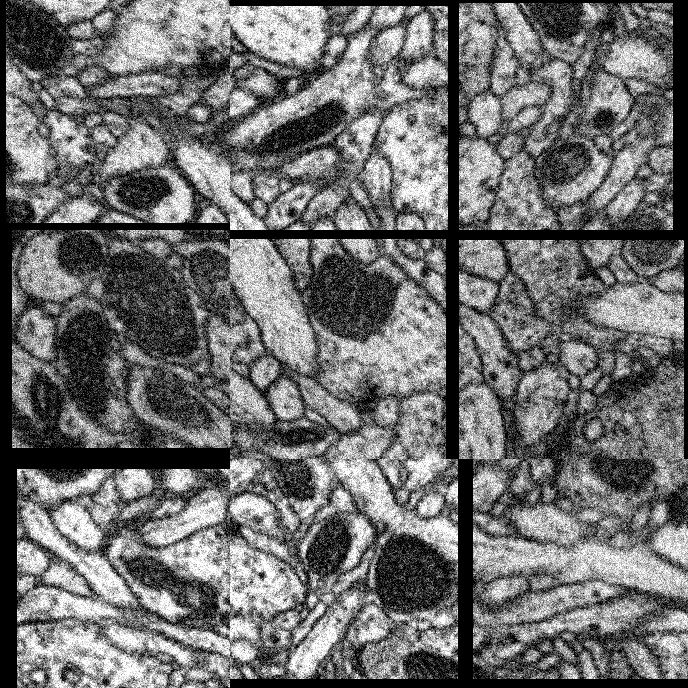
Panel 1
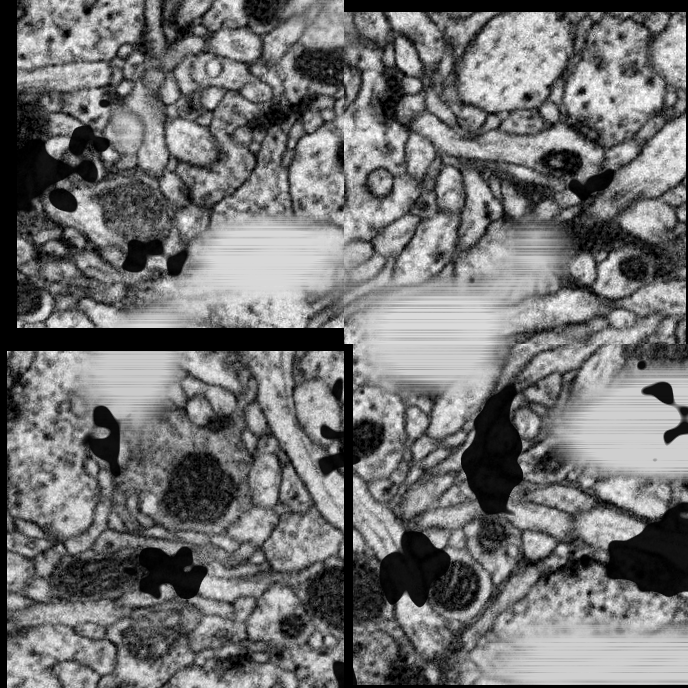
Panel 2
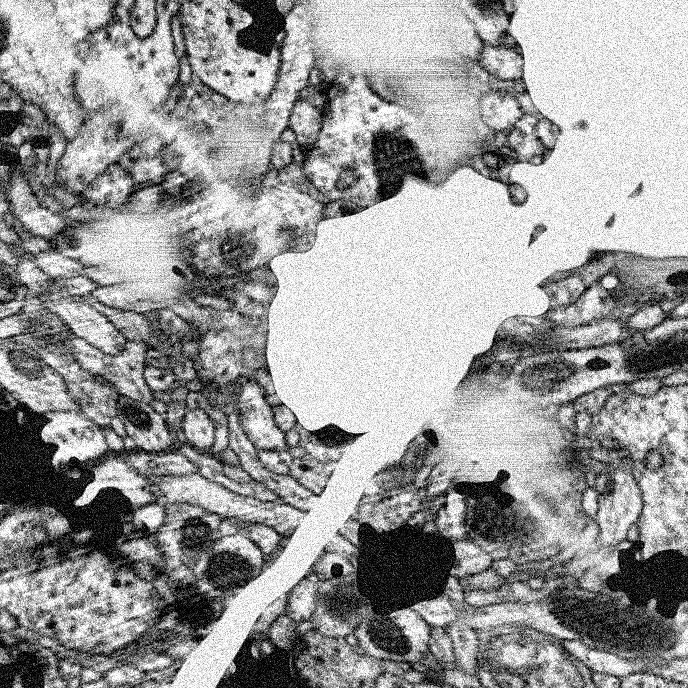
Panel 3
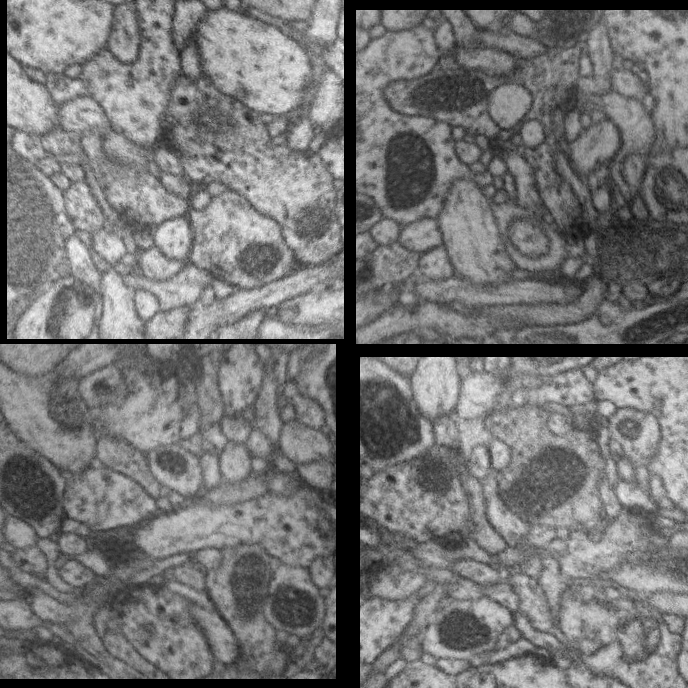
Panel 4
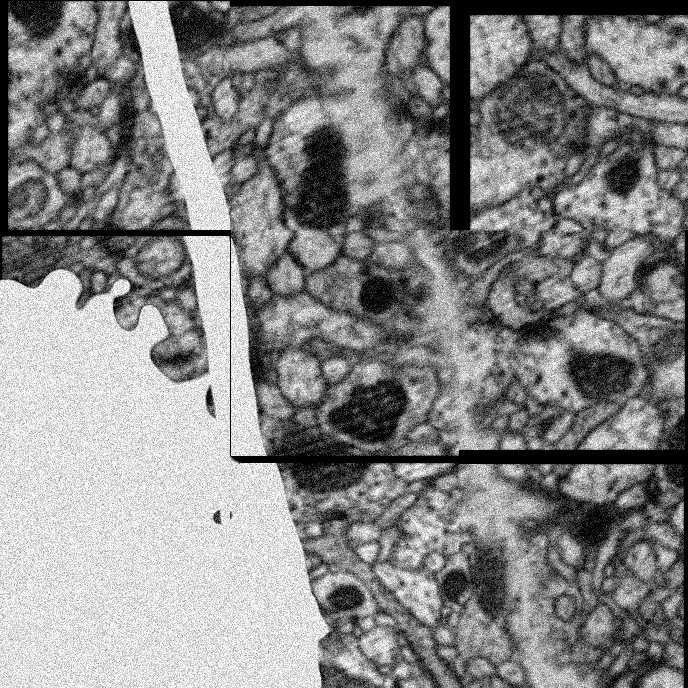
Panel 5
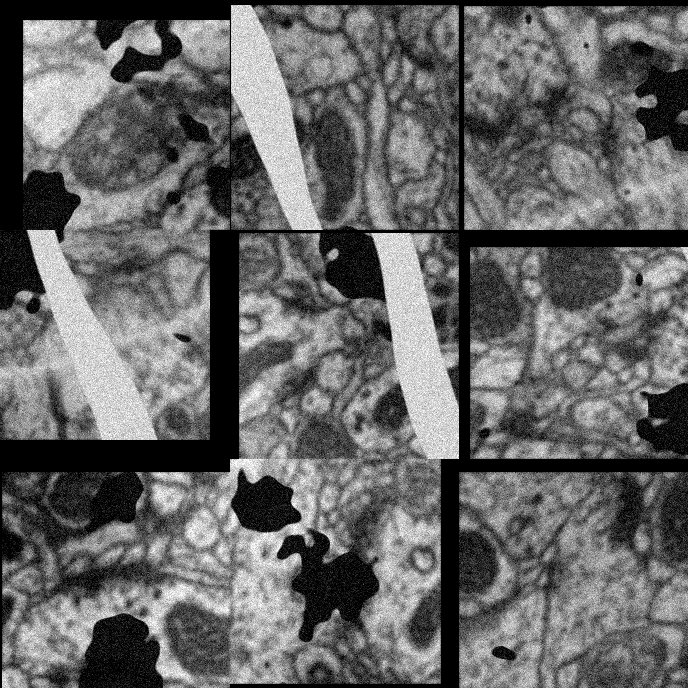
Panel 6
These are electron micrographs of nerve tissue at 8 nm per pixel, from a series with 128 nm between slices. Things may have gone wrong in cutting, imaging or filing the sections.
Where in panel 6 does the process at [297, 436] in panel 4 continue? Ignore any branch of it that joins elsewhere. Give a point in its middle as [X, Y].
[667, 272]

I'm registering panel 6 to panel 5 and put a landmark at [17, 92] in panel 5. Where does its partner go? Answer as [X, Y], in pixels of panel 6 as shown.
[506, 119]

